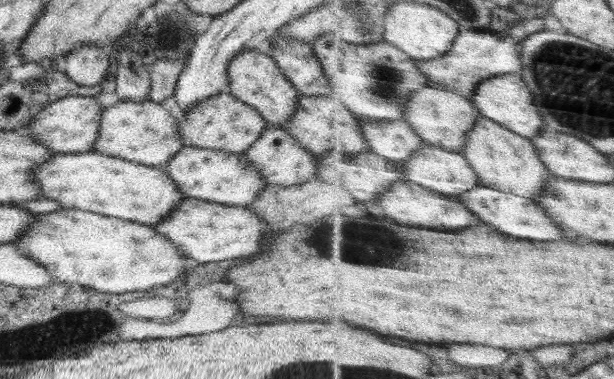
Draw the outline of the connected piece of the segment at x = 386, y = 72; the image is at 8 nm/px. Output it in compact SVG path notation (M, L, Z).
M322 34L310 46L329 79L329 98L337 104L344 99L356 115L367 120L402 120L405 105L418 90L429 86L429 75L421 70L418 60L386 41L356 45Z

